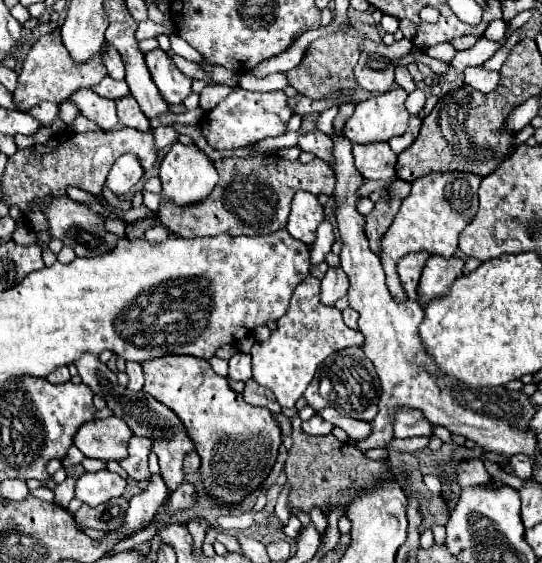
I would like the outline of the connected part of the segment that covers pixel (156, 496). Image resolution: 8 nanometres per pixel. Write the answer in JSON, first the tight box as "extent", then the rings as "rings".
{"extent":[118,475,168,537],"rings":[[[152,475],[148,489],[130,499],[130,507],[126,511],[122,527],[118,531],[124,537],[136,535],[144,525],[148,525],[154,519],[156,509],[162,505],[166,493],[168,493],[168,489],[164,485],[164,479],[160,475]]]}

